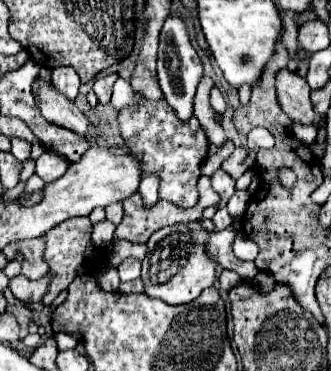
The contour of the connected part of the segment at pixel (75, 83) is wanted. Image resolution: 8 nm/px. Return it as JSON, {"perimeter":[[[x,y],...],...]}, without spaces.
{"perimeter":[[[58,67],[58,69],[52,69],[52,83],[54,83],[54,89],[68,97],[70,101],[76,99],[78,95],[78,89],[80,89],[80,77],[76,75],[74,69],[70,67]]]}

